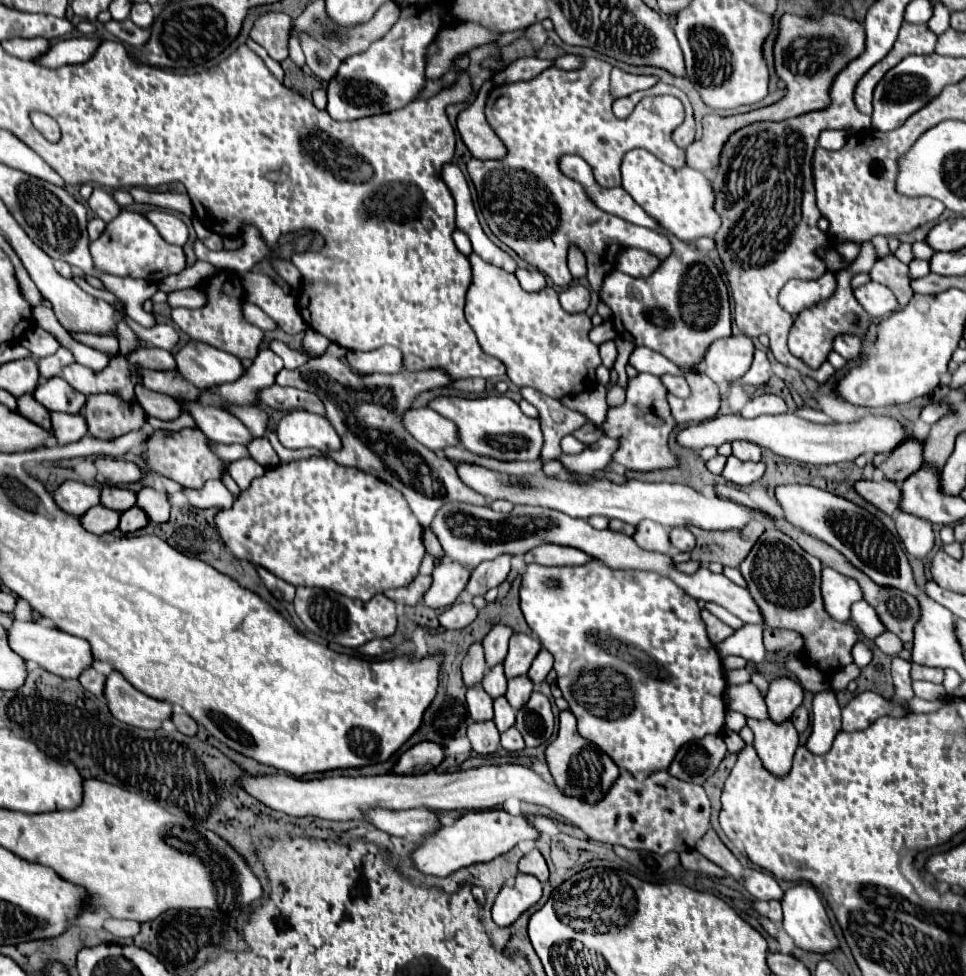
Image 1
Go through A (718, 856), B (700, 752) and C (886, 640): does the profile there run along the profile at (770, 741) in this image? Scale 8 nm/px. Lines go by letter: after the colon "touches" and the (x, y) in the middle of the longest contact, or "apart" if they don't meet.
A: apart
B: apart
C: apart

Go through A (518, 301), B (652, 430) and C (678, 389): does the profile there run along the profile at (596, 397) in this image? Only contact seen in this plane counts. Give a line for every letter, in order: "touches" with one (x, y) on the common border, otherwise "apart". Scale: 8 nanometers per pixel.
A: touches (578, 391)
B: touches (606, 417)
C: apart

